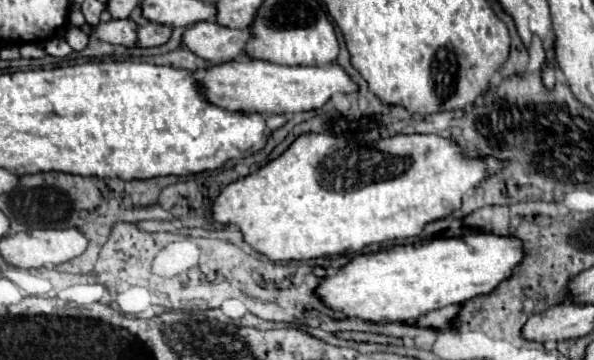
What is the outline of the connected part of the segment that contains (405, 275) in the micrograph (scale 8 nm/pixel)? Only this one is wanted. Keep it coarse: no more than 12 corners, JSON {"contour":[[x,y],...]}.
{"contour":[[493,233],[355,255],[327,309],[405,323],[491,293],[523,245]]}

